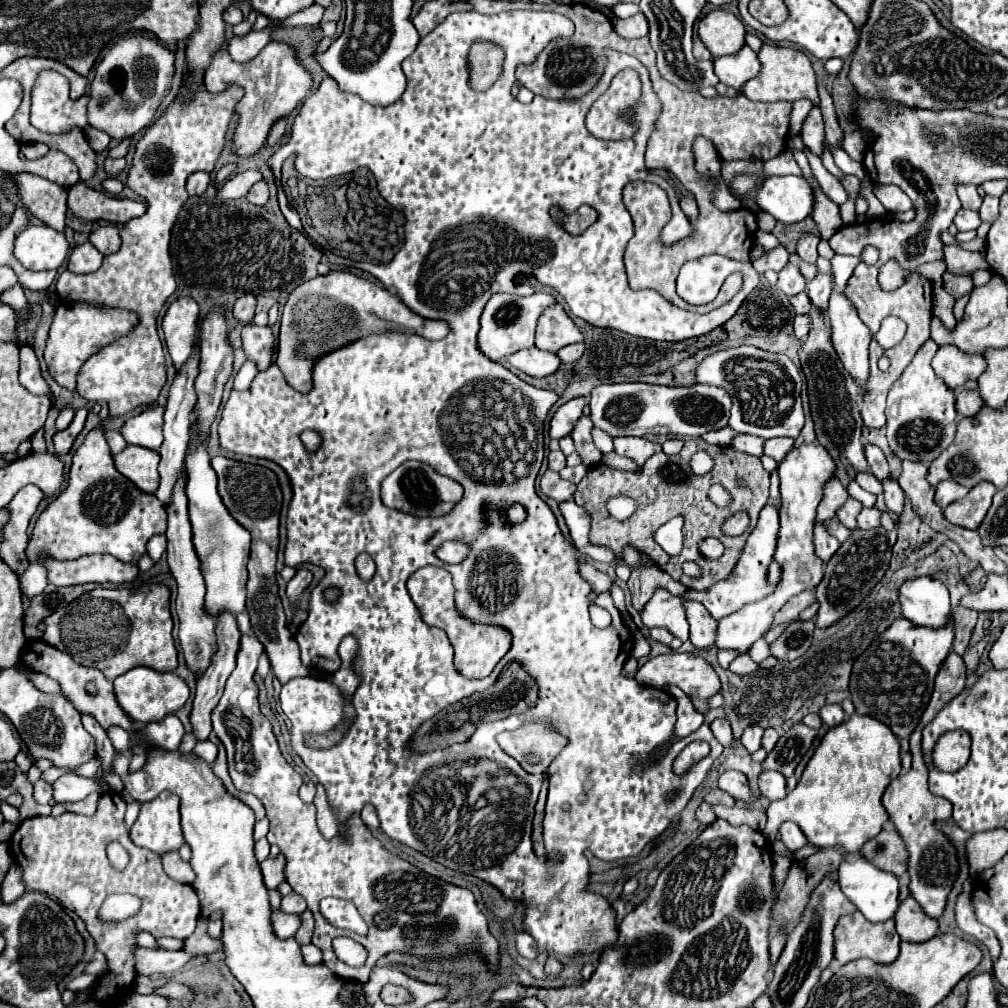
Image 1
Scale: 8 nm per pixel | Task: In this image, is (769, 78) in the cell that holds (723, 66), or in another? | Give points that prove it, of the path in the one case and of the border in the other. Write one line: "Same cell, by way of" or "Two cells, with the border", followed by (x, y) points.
Two cells, with the border (741, 92), (742, 89), (746, 86), (746, 83), (749, 83), (749, 80), (756, 78), (761, 73), (761, 63), (758, 59), (758, 53)

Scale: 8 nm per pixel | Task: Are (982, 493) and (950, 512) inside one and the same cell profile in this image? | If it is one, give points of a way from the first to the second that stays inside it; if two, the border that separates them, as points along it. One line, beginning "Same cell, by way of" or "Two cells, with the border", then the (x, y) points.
Same cell, by way of (966, 505)

